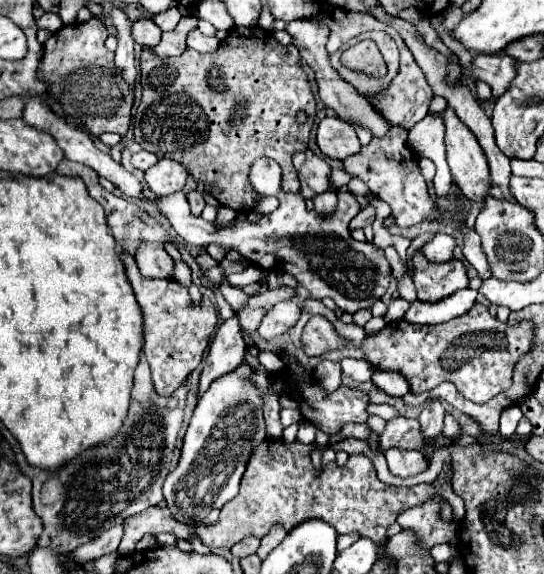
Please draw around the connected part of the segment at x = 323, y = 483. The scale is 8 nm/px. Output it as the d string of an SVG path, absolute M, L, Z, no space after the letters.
M266 439L260 447L252 451L252 457L248 461L246 473L240 483L240 493L236 499L228 501L228 505L222 507L220 519L214 525L200 525L190 527L176 519L172 519L172 513L168 513L168 507L150 507L142 511L140 515L134 515L126 519L124 537L120 543L120 555L134 553L136 543L142 539L142 535L160 535L160 533L172 533L180 539L188 539L192 533L202 539L208 547L232 547L240 539L254 535L264 537L272 525L282 523L286 531L296 527L298 523L306 519L324 519L328 521L340 535L358 531L362 537L370 537L376 543L386 543L386 527L396 521L398 513L424 503L434 495L432 485L414 485L414 487L392 487L382 483L376 477L376 469L372 461L364 455L350 457L346 467L336 467L336 463L324 467L322 475L318 477L312 469L310 461L310 445L292 443L286 445L284 441Z

